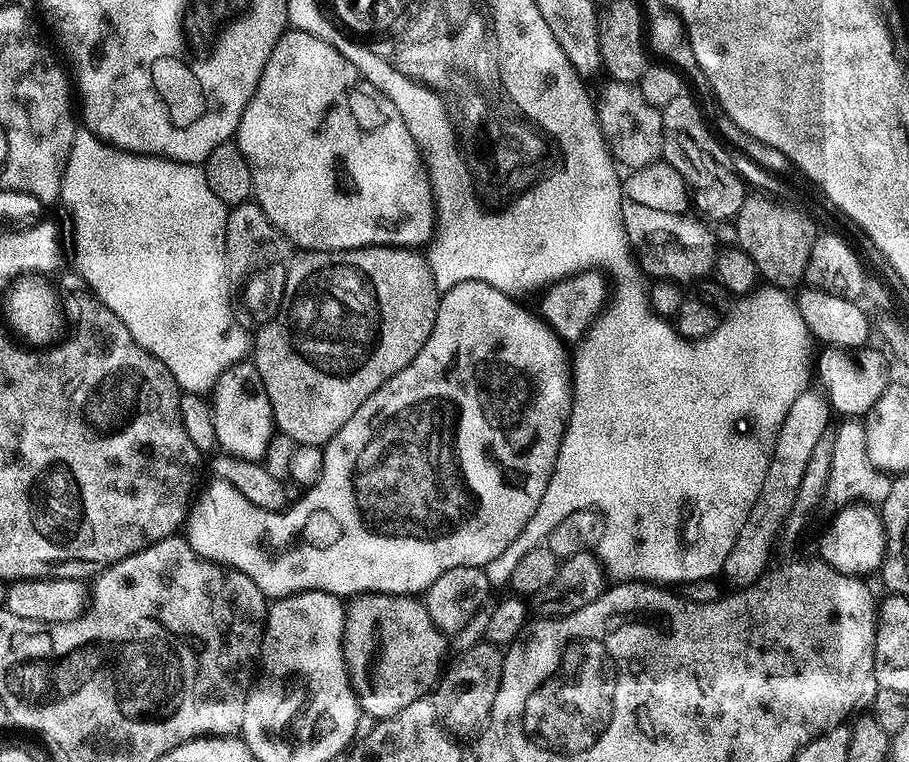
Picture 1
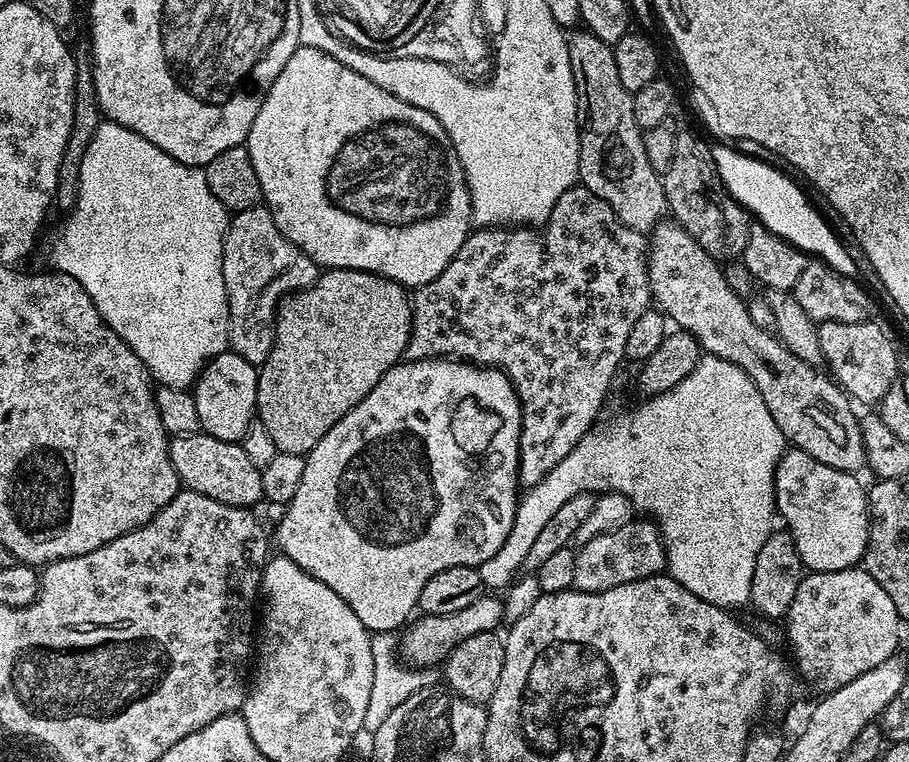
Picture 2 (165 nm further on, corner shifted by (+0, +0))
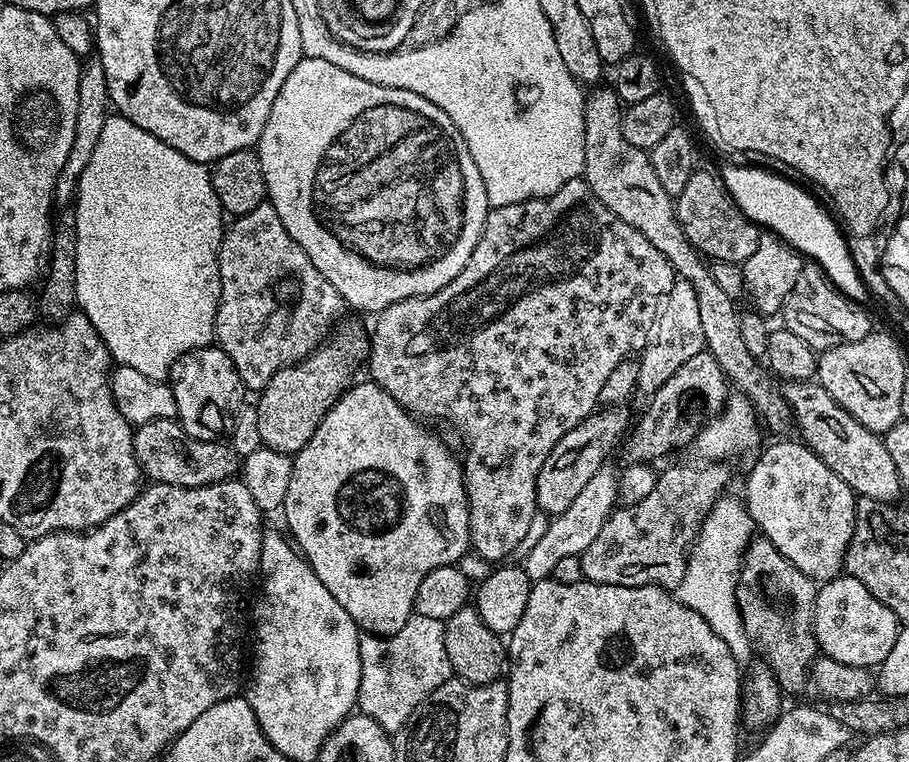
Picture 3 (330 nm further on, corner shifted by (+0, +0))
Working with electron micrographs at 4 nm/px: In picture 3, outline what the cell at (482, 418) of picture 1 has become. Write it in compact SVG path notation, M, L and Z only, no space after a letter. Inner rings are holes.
M356 382L324 415L310 442L295 453L292 462L290 490L286 490L282 509L287 531L326 590L338 598L357 628L368 634L388 637L405 626L414 614L422 578L438 566L459 565L470 548L461 461L452 457L428 427L384 388Z

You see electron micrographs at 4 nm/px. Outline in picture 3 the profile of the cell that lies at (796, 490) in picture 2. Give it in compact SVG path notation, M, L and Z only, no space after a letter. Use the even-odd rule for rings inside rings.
M780 438L777 444L765 447L759 453L756 465L748 472L748 496L746 503L752 515L753 525L762 536L778 549L790 562L815 582L835 580L844 567L844 555L850 546L856 521L856 498L852 491L822 458L808 449L808 445L795 439Z

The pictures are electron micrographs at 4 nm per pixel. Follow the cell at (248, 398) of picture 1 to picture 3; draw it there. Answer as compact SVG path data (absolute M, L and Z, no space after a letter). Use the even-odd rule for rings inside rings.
M219 346L182 354L182 358L174 362L170 383L176 403L176 420L185 434L199 440L223 441L231 433L232 420L242 403L242 385L234 362L230 362Z

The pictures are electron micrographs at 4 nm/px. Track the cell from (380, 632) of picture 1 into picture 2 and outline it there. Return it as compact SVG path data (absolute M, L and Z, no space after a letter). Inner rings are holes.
M482 594L466 610L454 610L449 616L425 616L419 617L420 621L409 623L402 636L402 660L404 664L415 666L417 669L428 670L436 664L443 665L448 655L466 638L474 638L474 634L483 632L496 632L499 624L505 623L504 601L496 594Z

